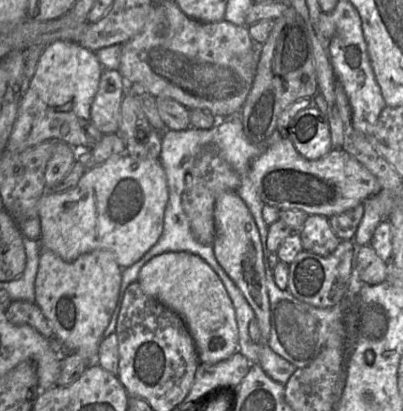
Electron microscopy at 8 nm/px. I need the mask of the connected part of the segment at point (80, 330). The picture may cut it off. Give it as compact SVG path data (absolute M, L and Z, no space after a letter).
M41 247L35 302L49 321L54 336L65 348L87 358L90 366L99 364L99 347L117 306L122 270L114 253L107 249L96 249L67 262Z

